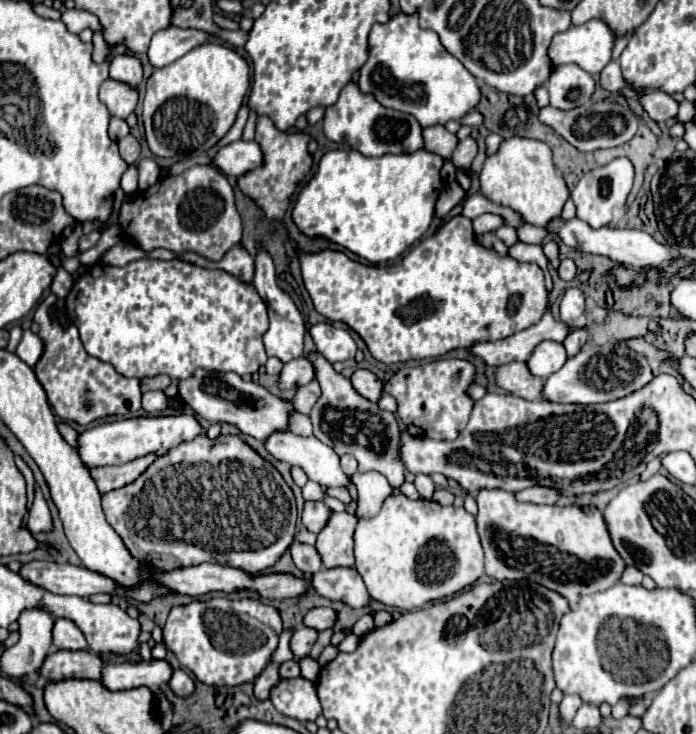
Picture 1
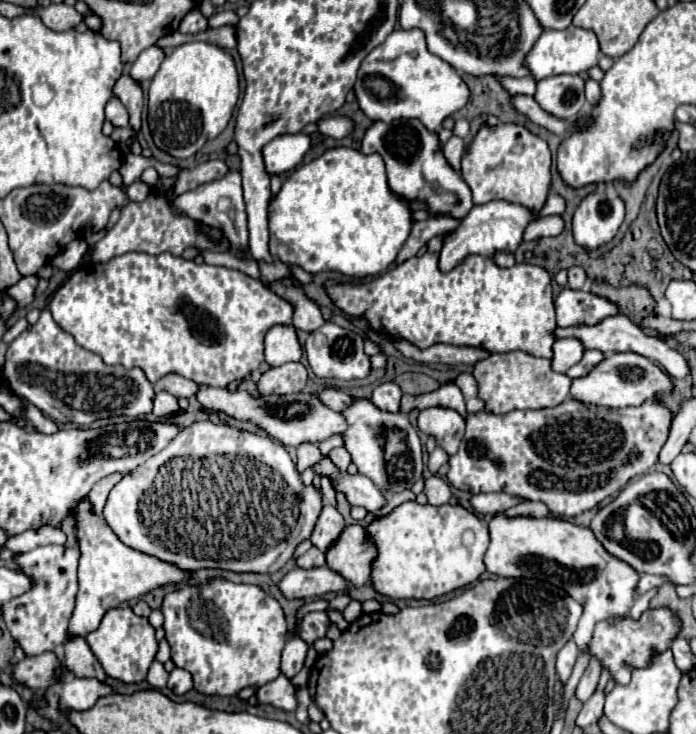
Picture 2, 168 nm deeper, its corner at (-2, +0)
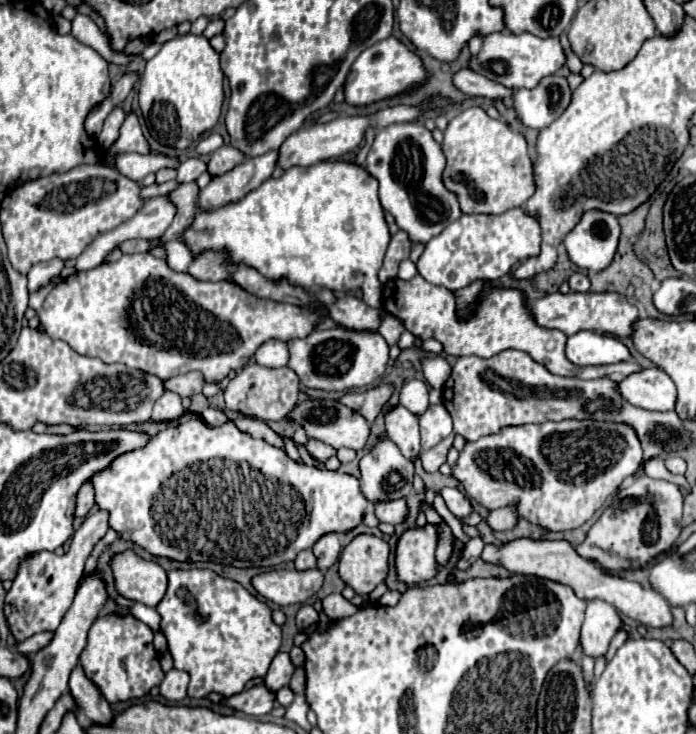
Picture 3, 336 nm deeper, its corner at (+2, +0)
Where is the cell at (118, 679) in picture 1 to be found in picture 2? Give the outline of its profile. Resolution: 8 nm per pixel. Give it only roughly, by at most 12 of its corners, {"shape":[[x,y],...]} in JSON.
{"shape":[[68,677],[60,707],[84,711],[112,687],[94,677]]}

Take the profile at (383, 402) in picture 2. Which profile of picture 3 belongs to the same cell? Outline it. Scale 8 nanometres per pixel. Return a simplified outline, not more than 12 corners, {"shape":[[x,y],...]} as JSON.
{"shape":[[398,405],[386,433],[410,461],[420,457],[418,419]]}

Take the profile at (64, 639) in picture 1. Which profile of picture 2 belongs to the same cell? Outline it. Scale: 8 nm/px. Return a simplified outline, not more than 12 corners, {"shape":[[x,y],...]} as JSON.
{"shape":[[84,637],[62,643],[64,665],[74,677],[106,673]]}

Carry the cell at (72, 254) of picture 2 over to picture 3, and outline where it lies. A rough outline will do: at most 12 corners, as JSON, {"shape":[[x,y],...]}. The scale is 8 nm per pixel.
{"shape":[[52,259],[34,265],[28,277],[28,291],[50,285],[60,275],[64,261]]}

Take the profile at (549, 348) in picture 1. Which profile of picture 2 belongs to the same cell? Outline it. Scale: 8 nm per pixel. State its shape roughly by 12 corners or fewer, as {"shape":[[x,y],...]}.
{"shape":[[556,339],[552,369],[566,373],[582,359],[584,345],[578,339]]}

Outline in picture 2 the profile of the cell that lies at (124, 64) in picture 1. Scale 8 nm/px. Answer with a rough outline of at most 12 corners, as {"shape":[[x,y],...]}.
{"shape":[[124,73],[114,95],[126,105],[130,125],[140,129],[144,103],[140,83]]}

